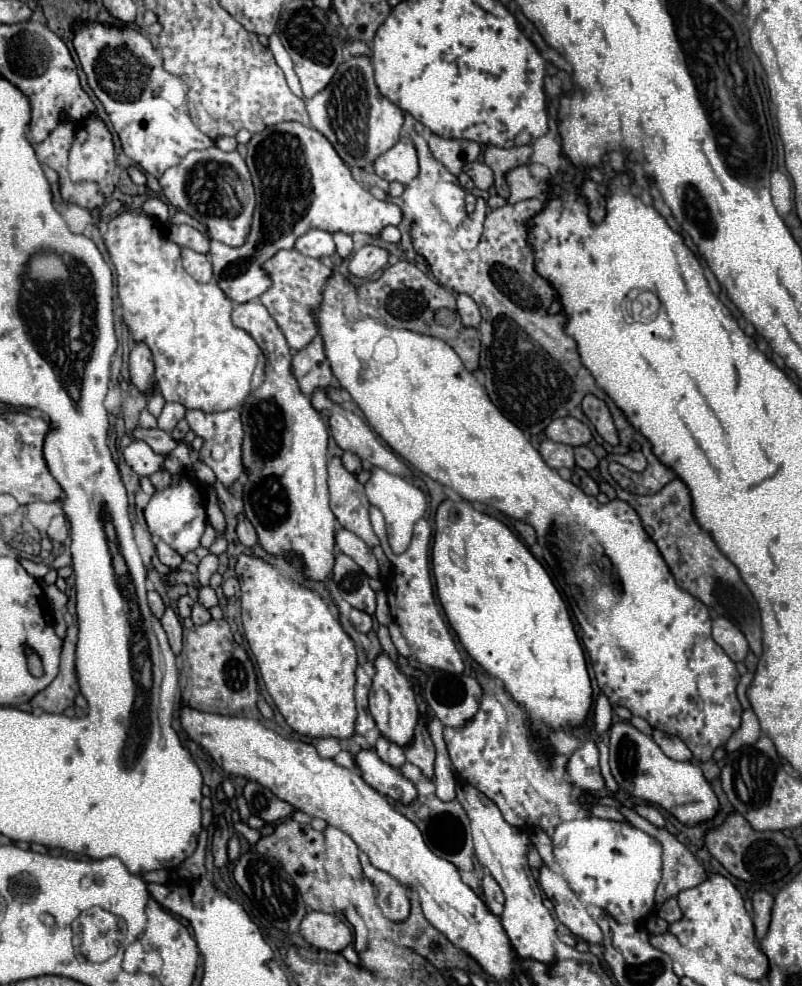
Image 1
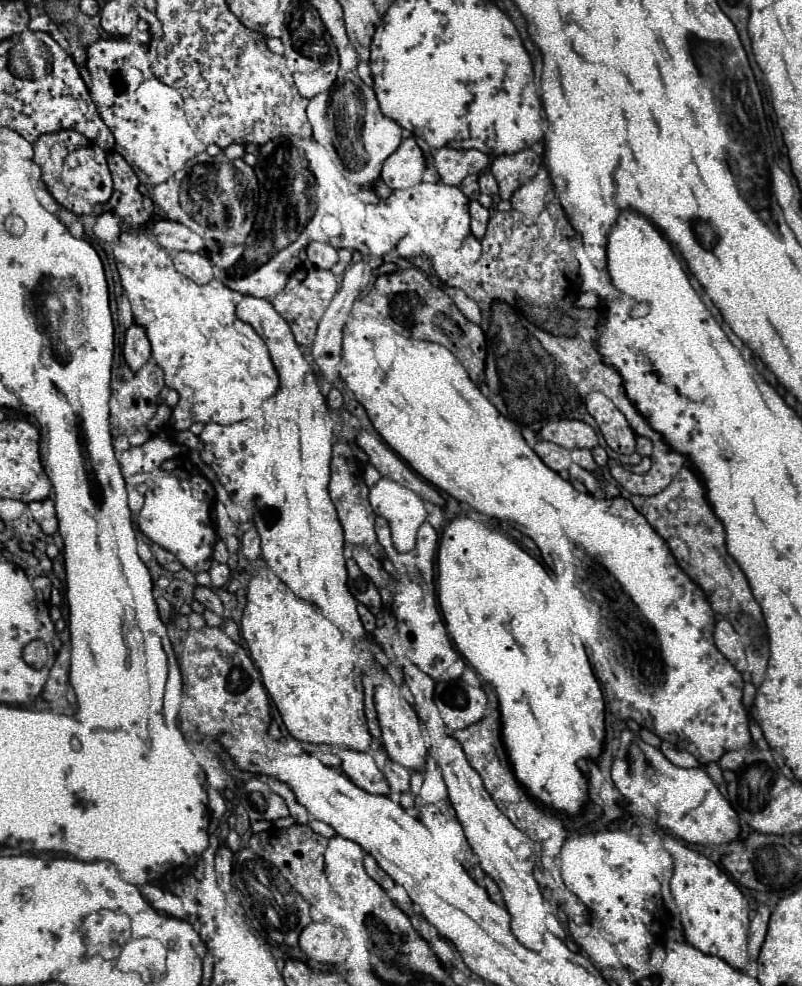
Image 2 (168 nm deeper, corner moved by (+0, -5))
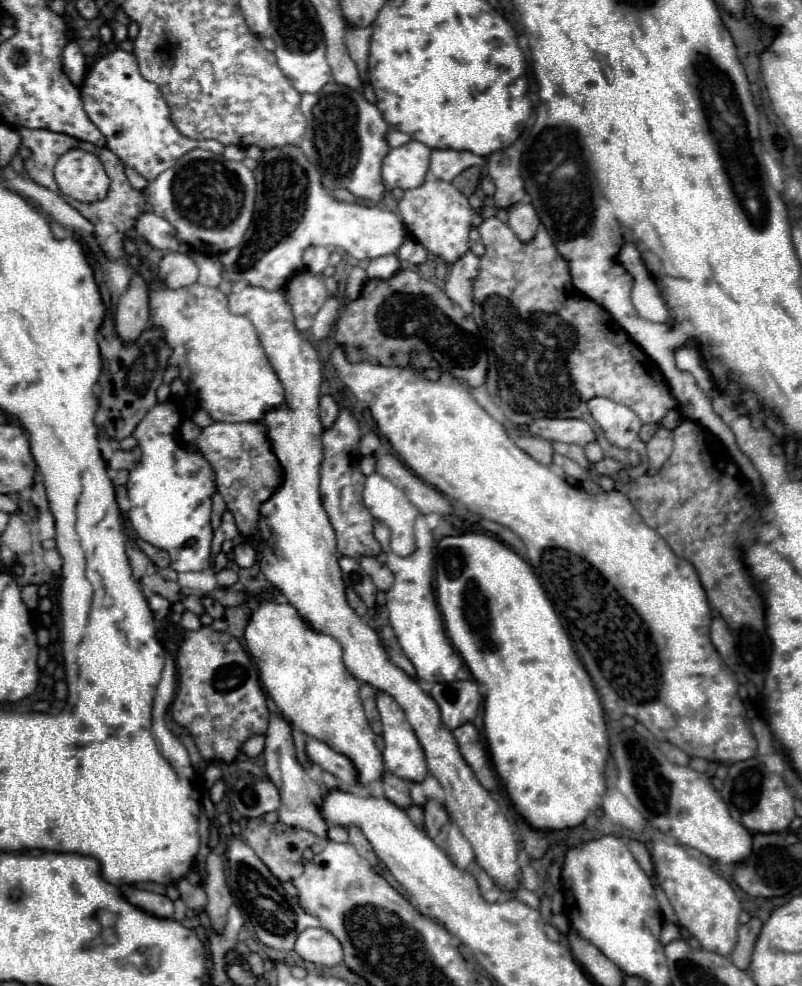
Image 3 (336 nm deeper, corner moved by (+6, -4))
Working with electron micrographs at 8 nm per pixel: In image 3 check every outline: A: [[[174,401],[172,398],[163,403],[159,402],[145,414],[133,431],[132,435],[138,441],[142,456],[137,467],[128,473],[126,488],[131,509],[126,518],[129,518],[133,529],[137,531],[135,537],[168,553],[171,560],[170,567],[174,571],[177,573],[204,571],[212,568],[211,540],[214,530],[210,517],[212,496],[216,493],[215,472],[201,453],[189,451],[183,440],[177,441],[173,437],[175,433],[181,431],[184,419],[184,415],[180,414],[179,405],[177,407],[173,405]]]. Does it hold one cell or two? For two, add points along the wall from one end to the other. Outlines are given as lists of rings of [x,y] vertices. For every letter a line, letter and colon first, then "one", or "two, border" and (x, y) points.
A: one

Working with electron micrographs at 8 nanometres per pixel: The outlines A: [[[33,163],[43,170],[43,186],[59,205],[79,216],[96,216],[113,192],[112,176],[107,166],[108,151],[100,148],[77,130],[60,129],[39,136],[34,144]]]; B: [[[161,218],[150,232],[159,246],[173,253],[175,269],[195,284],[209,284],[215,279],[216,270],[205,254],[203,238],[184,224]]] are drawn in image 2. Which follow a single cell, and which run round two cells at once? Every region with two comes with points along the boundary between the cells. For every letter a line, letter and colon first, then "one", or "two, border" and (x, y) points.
A: two, border (89, 143), (73, 149), (66, 156), (61, 179), (71, 193), (100, 206)
B: two, border (172, 252), (187, 250), (204, 254)

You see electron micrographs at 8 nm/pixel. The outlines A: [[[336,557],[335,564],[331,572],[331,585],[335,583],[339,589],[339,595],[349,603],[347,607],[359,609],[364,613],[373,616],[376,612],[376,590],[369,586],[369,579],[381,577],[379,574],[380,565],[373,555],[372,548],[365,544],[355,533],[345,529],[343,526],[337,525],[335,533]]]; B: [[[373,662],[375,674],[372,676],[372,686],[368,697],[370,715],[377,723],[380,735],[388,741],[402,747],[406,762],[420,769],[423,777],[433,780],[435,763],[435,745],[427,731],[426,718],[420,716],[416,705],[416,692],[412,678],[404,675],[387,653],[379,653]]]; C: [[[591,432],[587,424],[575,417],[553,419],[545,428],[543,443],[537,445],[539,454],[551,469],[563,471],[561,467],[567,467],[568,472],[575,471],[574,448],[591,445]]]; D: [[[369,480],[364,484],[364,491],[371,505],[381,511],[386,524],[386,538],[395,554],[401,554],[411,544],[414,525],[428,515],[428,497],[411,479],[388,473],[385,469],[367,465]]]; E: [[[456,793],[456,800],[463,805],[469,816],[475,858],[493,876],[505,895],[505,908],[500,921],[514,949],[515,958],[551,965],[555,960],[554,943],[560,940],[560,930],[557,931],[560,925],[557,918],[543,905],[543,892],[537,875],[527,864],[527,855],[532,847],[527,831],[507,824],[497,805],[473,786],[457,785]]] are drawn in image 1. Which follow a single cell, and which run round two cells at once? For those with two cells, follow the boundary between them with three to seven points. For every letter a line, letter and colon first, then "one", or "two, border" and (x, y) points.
A: two, border (336, 551), (346, 554), (369, 577)
B: two, border (420, 716), (417, 719), (411, 739), (403, 747)
C: two, border (545, 438), (548, 437), (556, 442), (563, 442), (574, 447)
D: one
E: one

